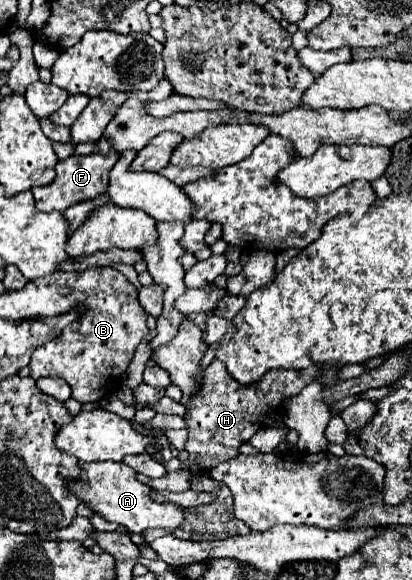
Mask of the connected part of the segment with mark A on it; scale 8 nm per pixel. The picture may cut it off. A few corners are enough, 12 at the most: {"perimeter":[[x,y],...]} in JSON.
{"perimeter":[[123,461],[81,463],[71,491],[119,525],[177,531],[183,509],[157,503]]}

